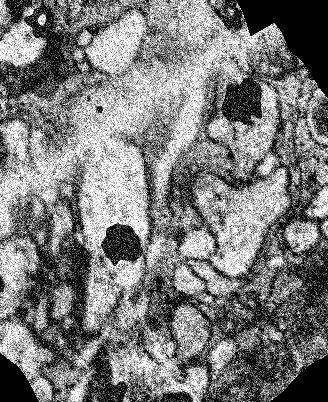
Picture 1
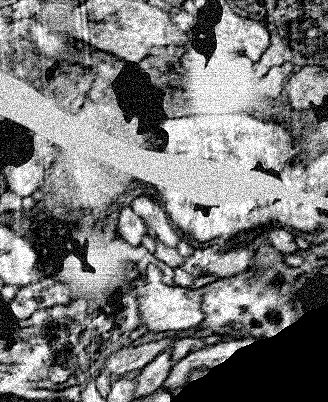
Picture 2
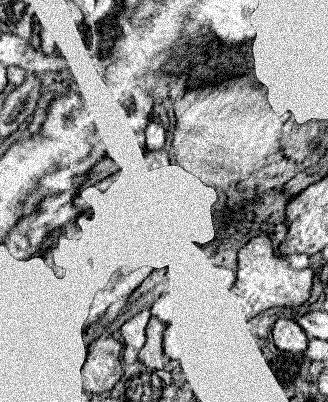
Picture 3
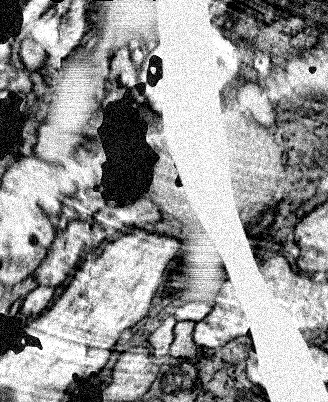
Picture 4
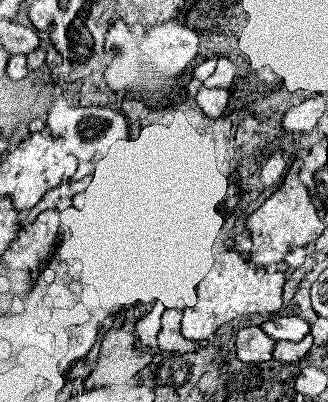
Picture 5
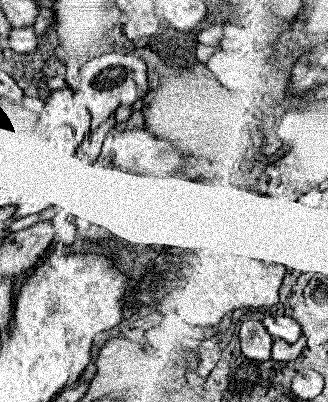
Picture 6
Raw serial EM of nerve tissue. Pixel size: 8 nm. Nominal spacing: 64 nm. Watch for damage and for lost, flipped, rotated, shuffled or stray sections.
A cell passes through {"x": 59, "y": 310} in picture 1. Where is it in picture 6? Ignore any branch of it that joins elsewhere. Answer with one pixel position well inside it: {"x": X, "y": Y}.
{"x": 0, "y": 300}

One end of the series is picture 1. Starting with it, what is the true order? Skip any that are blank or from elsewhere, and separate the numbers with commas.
1, 2, 3, 4, 5, 6

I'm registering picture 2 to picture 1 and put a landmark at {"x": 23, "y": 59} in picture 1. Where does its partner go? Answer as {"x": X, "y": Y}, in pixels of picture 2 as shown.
{"x": 26, "y": 260}

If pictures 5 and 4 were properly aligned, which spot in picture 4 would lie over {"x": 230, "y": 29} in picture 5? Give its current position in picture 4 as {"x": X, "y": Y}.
{"x": 264, "y": 55}

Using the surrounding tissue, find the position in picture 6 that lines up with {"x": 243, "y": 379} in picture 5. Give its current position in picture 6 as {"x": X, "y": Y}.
{"x": 249, "y": 373}

